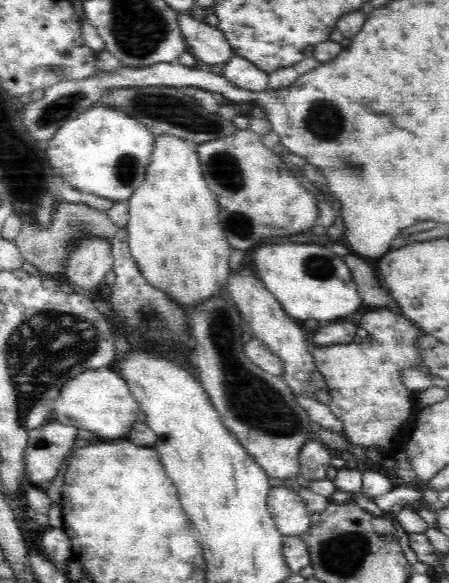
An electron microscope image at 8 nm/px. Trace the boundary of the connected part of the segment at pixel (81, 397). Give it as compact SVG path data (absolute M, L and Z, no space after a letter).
M114 367L89 369L77 375L61 389L61 399L63 401L56 401L55 417L52 419L69 427L95 431L109 439L117 439L129 433L133 423L137 422L137 413L140 413L139 404L131 394L127 382Z

